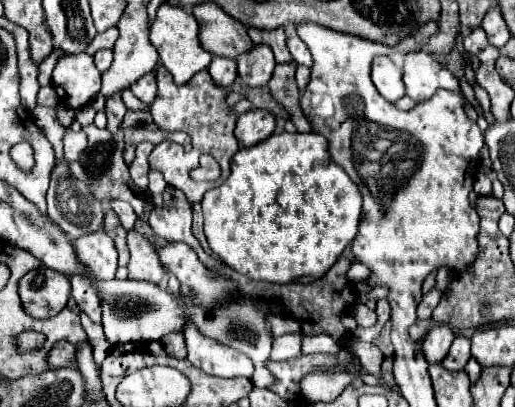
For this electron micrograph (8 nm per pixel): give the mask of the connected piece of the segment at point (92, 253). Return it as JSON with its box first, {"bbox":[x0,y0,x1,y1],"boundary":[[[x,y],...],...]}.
{"bbox":[75,230,117,276],"boundary":[[[99,230],[97,234],[89,234],[89,236],[81,236],[81,240],[75,240],[75,252],[77,258],[81,258],[87,266],[85,272],[89,272],[89,276],[111,276],[111,270],[117,270],[117,250],[113,240]]]}

